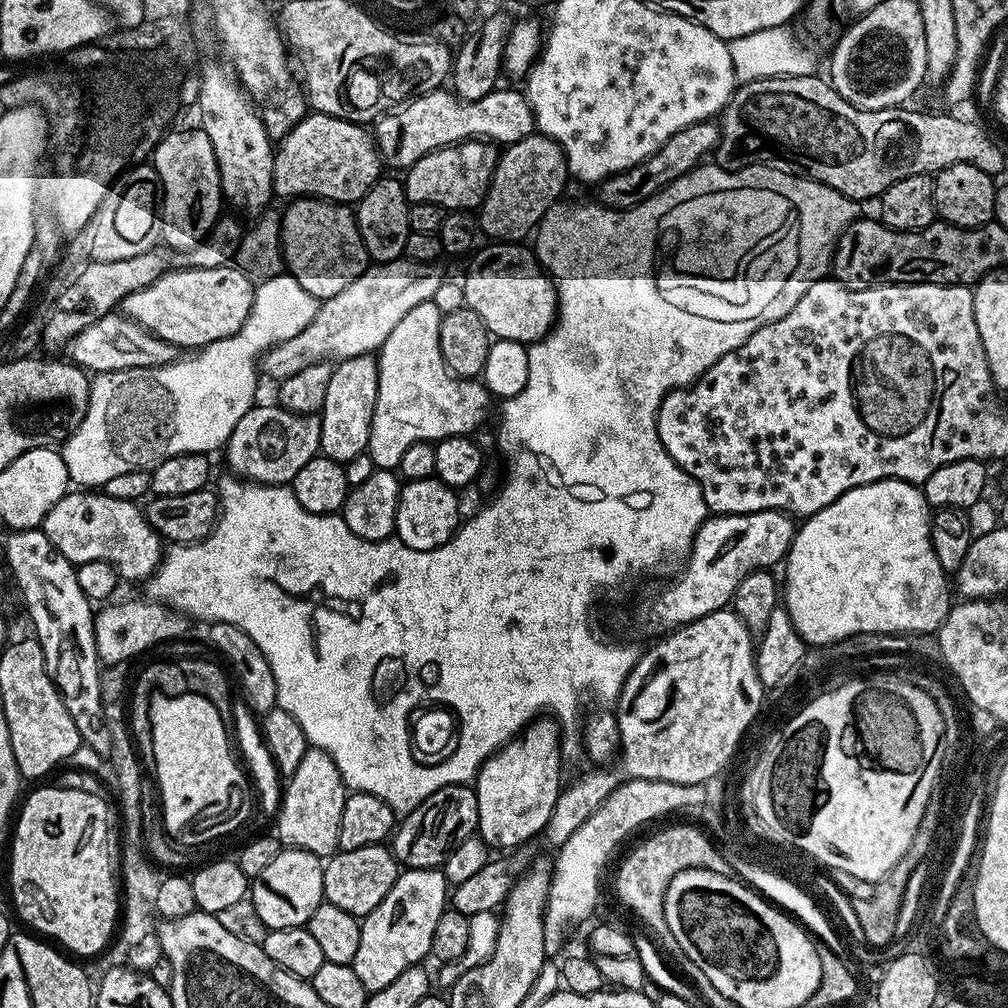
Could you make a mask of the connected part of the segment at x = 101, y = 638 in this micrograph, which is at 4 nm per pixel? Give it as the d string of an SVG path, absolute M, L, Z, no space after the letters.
M141 598L141 600L124 600L121 604L108 602L104 608L95 613L94 638L101 665L122 664L132 662L135 656L143 654L147 648L160 644L163 640L176 640L190 625L189 617L182 612L175 612L166 604L157 600Z

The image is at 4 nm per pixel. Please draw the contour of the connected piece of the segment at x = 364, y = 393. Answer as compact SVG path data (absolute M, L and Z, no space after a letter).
M375 355L355 356L339 361L330 374L330 383L326 390L326 402L322 402L320 417L320 452L345 465L350 458L368 451L368 439L374 418L374 406L378 402L379 363Z

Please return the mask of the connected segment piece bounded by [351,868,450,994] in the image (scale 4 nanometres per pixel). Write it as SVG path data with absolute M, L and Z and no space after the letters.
M404 868L400 877L390 886L390 894L374 906L371 914L363 917L360 929L362 939L358 941L358 954L352 959L354 974L362 981L362 986L371 994L390 986L402 970L429 959L432 943L434 942L434 929L438 918L442 918L446 905L450 900L450 883L440 868Z

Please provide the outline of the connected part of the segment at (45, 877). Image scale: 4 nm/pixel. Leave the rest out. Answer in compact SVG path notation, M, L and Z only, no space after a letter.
M51 786L36 788L26 796L23 797L15 817L16 837L12 840L12 900L16 903L21 918L30 927L37 928L32 930L41 937L51 938L57 945L65 944L60 946L69 953L77 952L72 953L77 957L92 956L107 946L112 931L116 928L116 932L118 928L116 915L119 917L122 912L118 868L115 863L112 865L112 816L108 813L107 799L94 794L82 794L82 790Z

